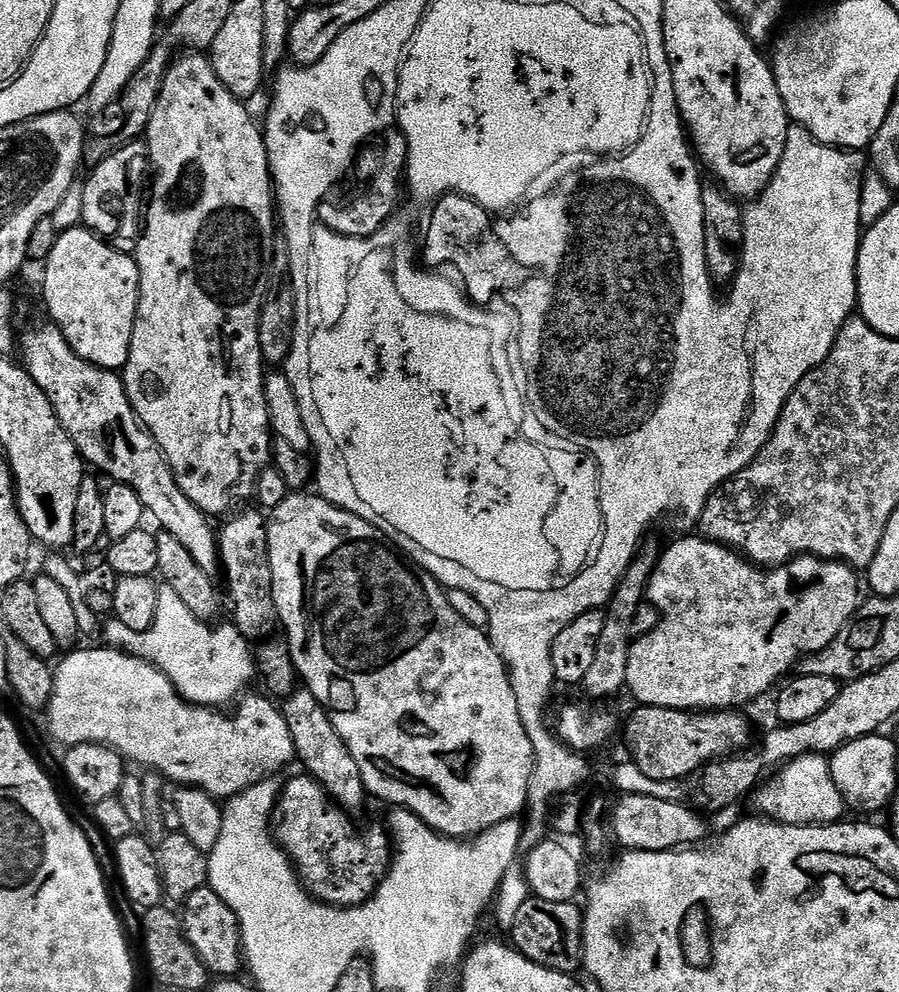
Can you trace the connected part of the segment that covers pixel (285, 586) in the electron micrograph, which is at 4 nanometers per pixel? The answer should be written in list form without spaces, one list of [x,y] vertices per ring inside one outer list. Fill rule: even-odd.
[[[304,490],[293,491],[277,508],[271,509],[270,515],[267,517],[270,570],[273,571],[273,602],[276,603],[276,615],[279,627],[280,624],[284,627],[282,632],[288,639],[289,650],[293,658],[293,666],[296,668],[297,677],[302,681],[303,687],[312,692],[314,698],[318,698],[320,705],[328,711],[328,717],[334,726],[334,730],[340,735],[342,742],[346,742],[350,754],[354,754],[354,762],[358,762],[358,770],[362,770],[362,782],[364,783],[365,793],[369,797],[377,796],[378,799],[385,800],[388,806],[399,806],[410,810],[418,818],[422,818],[422,822],[430,825],[434,832],[440,833],[441,836],[450,836],[453,838],[471,838],[498,822],[506,822],[507,820],[519,817],[521,815],[519,812],[522,810],[524,812],[528,804],[528,787],[530,786],[531,772],[535,766],[535,752],[527,737],[526,730],[523,729],[522,719],[519,718],[518,702],[515,701],[514,690],[511,688],[509,671],[504,665],[503,658],[494,650],[492,641],[488,638],[487,631],[470,626],[470,622],[458,618],[458,614],[454,614],[453,608],[450,607],[447,591],[445,591],[442,585],[429,572],[425,572],[417,564],[413,564],[405,559],[399,551],[389,547],[385,543],[386,537],[383,532],[376,531],[375,527],[365,522],[362,518],[358,518],[353,512],[347,512],[341,508],[334,507],[323,496],[319,494],[307,496],[308,494]]]

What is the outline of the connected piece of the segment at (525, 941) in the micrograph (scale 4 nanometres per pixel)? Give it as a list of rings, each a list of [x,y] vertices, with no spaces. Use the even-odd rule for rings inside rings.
[[[529,898],[510,927],[511,947],[530,962],[541,964],[555,972],[575,973],[582,964],[582,912],[572,902],[546,902]]]

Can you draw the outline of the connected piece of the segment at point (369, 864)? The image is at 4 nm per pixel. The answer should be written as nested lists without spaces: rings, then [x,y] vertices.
[[[299,774],[293,780],[283,781],[280,798],[274,813],[274,839],[292,861],[303,885],[316,899],[337,906],[359,906],[379,889],[380,881],[390,867],[390,837],[383,823],[372,824],[356,832],[351,815],[332,803],[324,787],[313,776]]]

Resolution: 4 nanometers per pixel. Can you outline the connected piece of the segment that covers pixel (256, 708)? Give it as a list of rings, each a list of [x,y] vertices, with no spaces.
[[[77,647],[65,655],[69,656],[60,665],[55,665],[53,692],[46,715],[49,734],[63,746],[104,744],[119,752],[125,761],[145,764],[145,769],[160,773],[165,781],[172,783],[173,780],[173,785],[199,788],[215,798],[237,796],[257,781],[275,777],[275,772],[282,771],[288,763],[296,760],[290,726],[286,726],[283,711],[267,695],[245,695],[235,705],[236,713],[227,716],[224,713],[227,711],[183,700],[166,674],[159,672],[147,660],[139,660],[119,648],[99,647]]]

